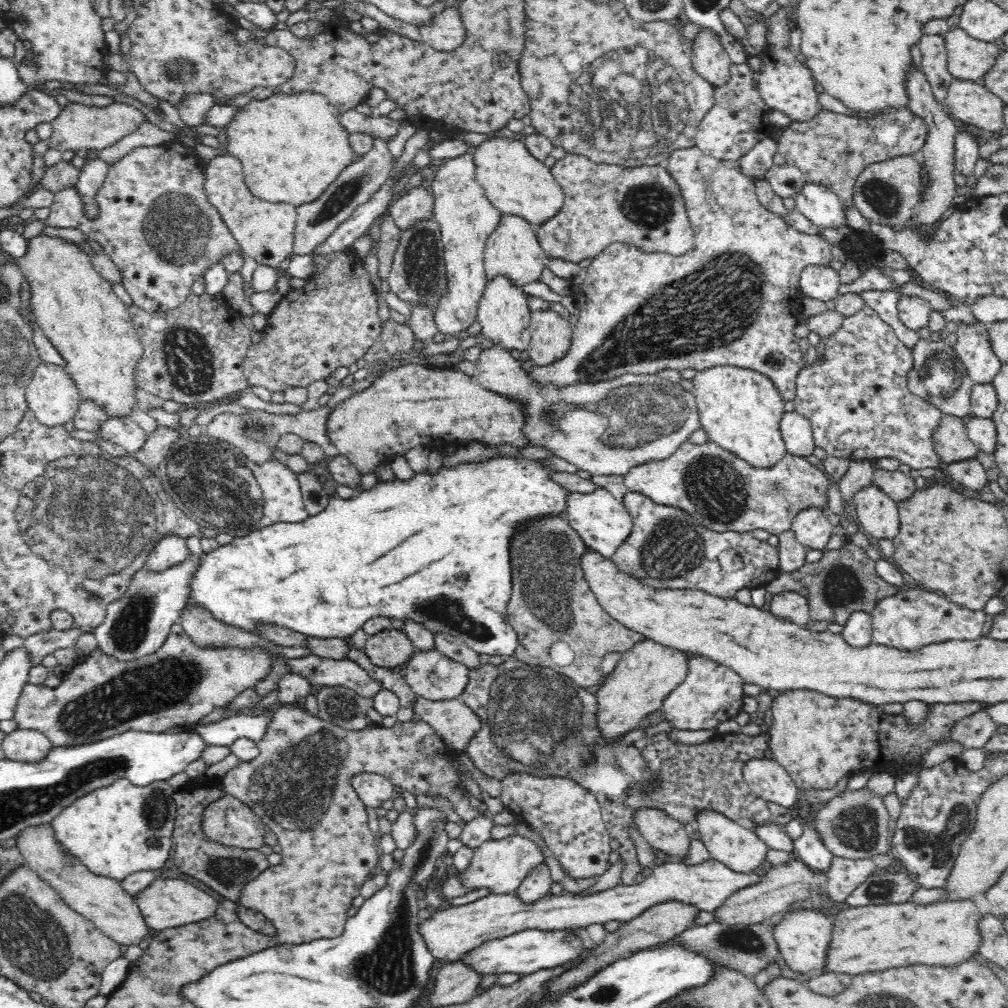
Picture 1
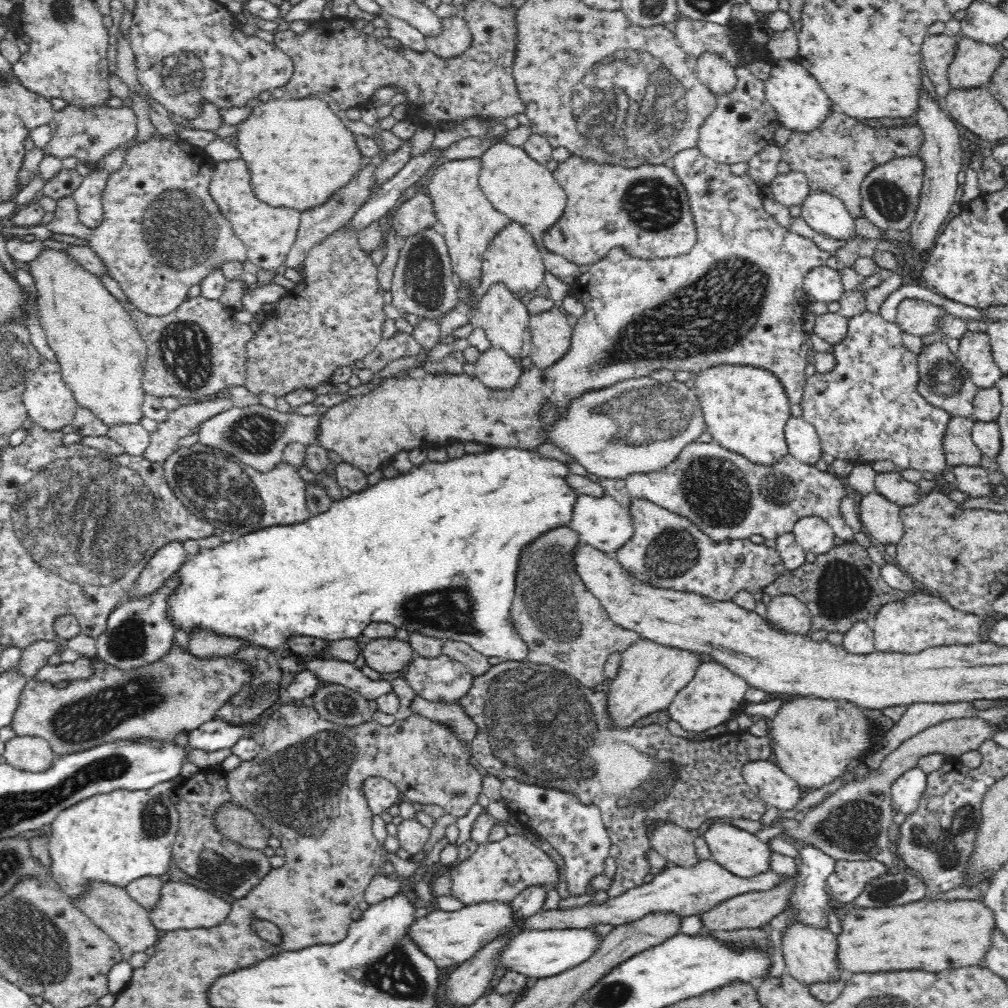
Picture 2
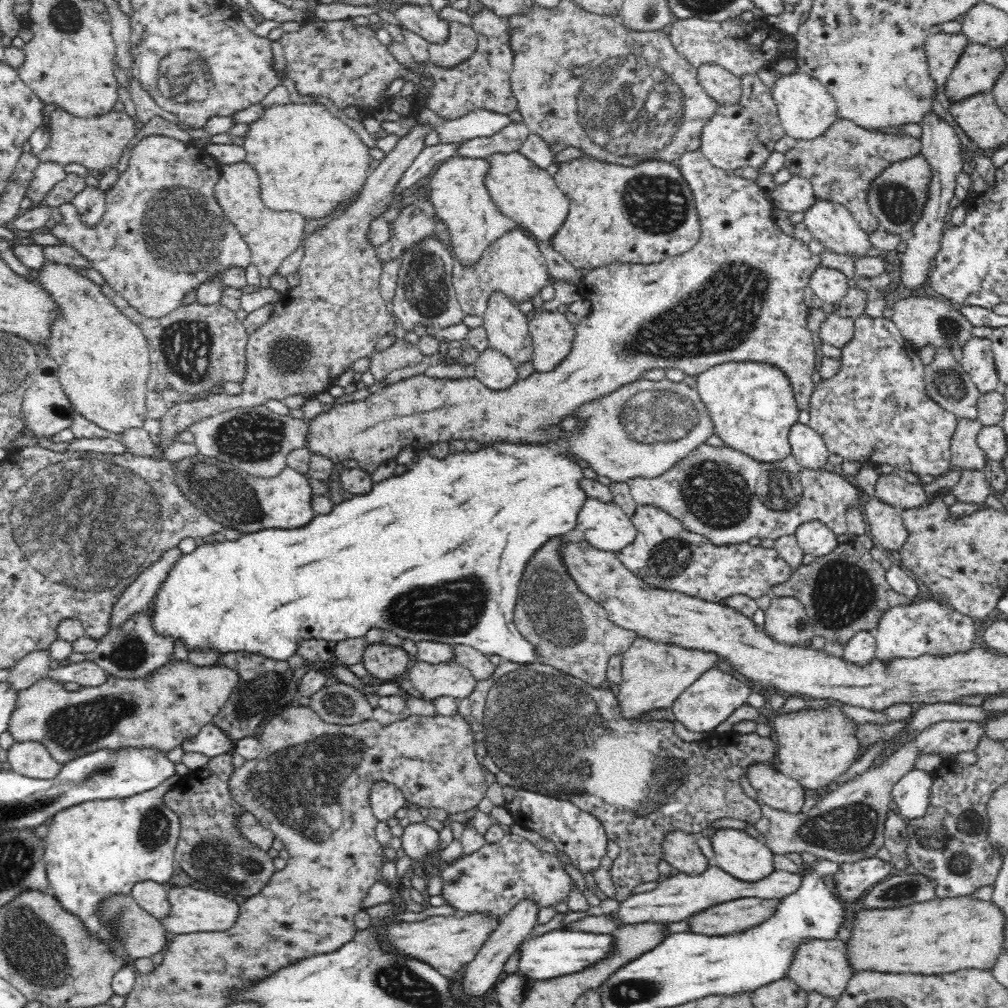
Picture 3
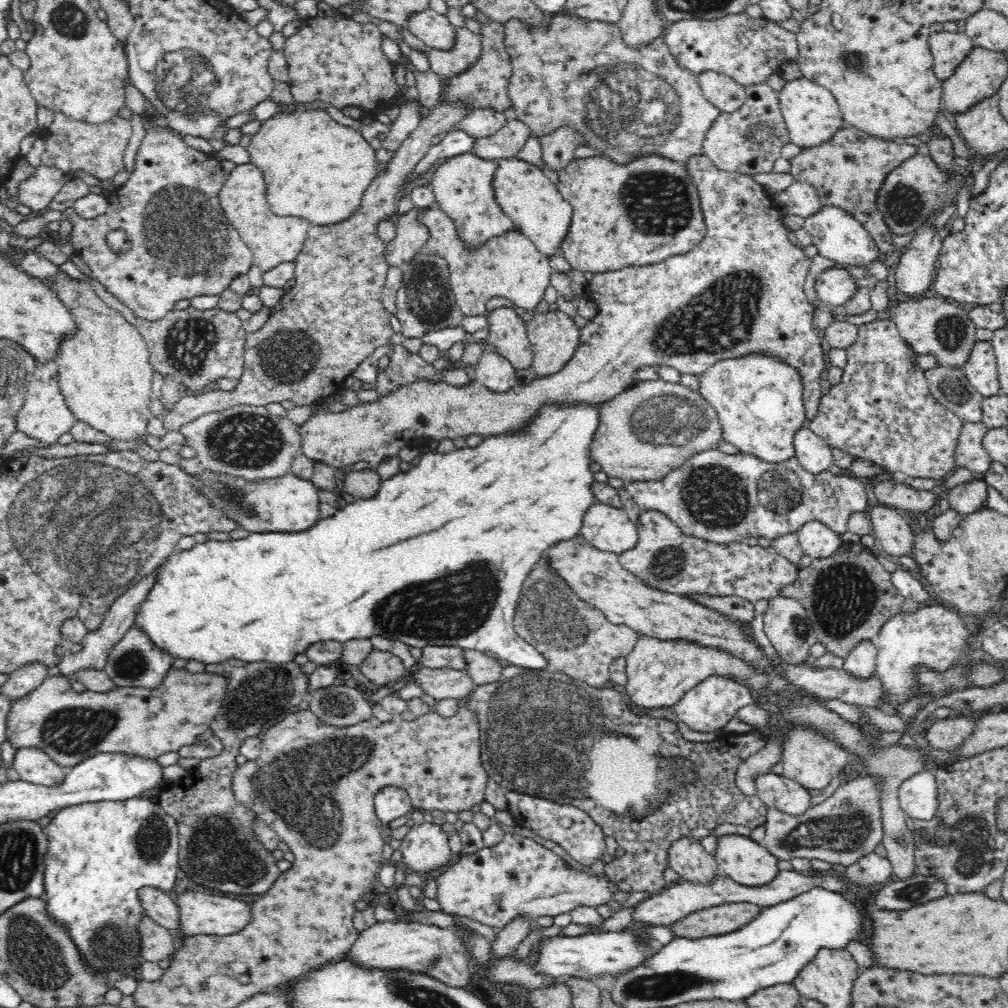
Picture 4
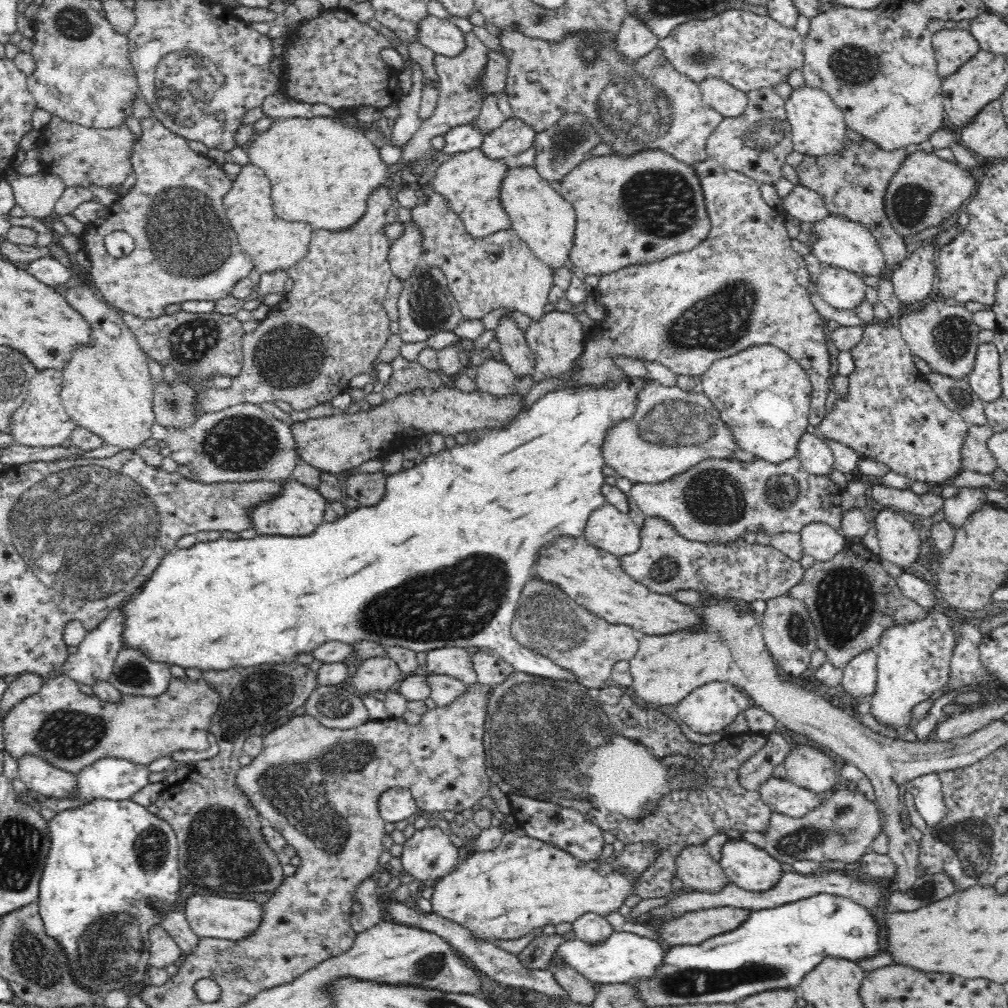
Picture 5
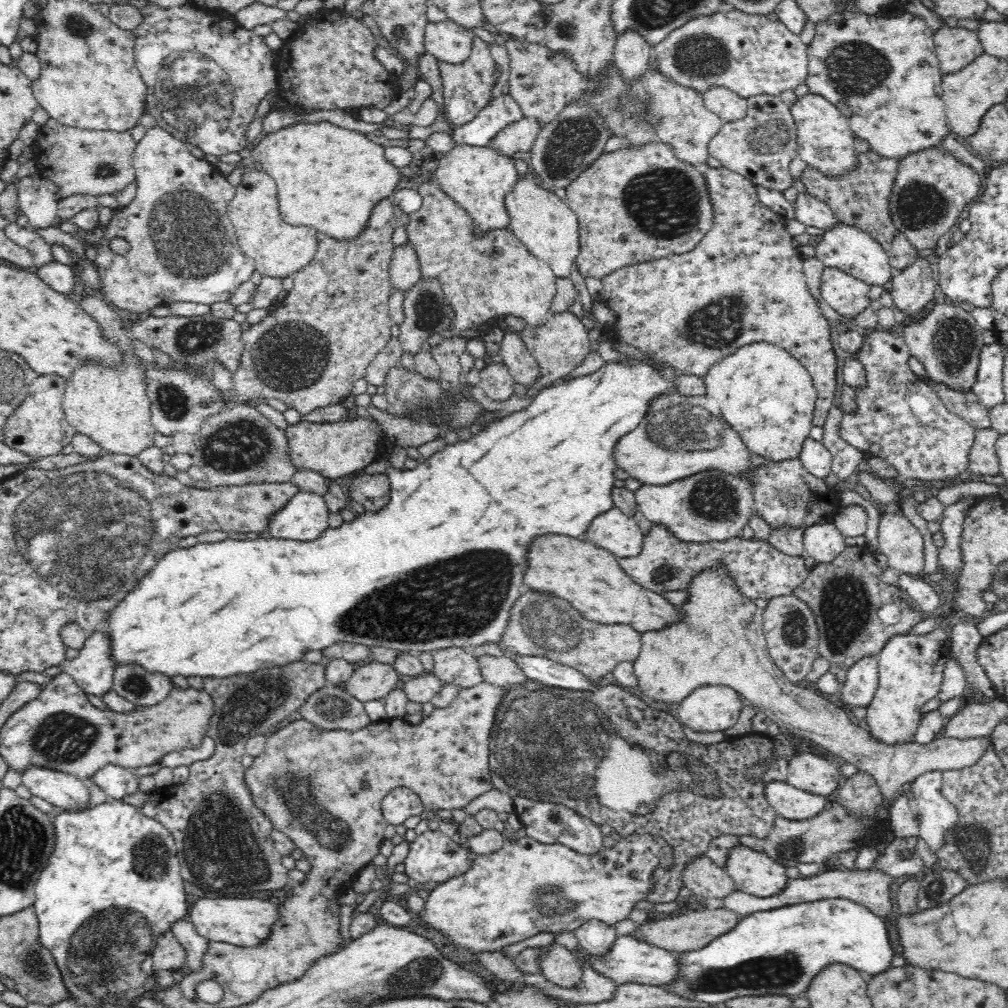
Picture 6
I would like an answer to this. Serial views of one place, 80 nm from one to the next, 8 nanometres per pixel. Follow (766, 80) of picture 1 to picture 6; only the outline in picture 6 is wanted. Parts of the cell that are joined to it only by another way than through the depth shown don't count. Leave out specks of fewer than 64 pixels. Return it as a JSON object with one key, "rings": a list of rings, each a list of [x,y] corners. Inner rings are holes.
{"rings":[[[810,93],[798,97],[790,110],[797,126],[797,152],[800,159],[826,177],[848,176],[850,172],[858,170],[860,165],[857,156],[862,152],[854,148],[856,136],[847,118],[836,106],[820,95]]]}

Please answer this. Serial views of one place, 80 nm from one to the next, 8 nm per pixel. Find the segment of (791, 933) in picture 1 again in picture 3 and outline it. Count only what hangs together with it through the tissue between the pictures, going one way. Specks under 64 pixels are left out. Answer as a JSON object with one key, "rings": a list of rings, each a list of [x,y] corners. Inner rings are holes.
{"rings":[[[811,940],[796,951],[788,976],[807,994],[818,993],[838,1004],[846,994],[849,980],[855,973],[856,970],[849,963],[847,945],[843,941]]]}

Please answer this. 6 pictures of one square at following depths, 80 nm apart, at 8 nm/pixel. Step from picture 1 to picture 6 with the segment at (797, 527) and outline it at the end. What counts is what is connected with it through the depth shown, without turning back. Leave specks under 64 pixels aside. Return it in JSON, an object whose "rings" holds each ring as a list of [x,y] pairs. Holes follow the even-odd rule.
{"rings":[[[831,523],[806,527],[803,534],[805,556],[812,556],[818,563],[829,563],[847,547],[844,539],[840,528]]]}

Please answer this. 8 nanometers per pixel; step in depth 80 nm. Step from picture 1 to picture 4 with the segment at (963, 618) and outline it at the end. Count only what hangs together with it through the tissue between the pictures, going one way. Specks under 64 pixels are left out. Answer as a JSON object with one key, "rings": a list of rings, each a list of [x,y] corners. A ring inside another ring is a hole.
{"rings":[[[930,603],[916,612],[891,616],[872,640],[877,649],[875,674],[884,689],[876,707],[886,714],[897,715],[899,706],[909,703],[914,697],[922,701],[924,694],[917,670],[926,667],[936,673],[945,673],[953,661],[966,652],[965,646],[971,641],[973,635],[964,626],[963,618],[942,605]]]}

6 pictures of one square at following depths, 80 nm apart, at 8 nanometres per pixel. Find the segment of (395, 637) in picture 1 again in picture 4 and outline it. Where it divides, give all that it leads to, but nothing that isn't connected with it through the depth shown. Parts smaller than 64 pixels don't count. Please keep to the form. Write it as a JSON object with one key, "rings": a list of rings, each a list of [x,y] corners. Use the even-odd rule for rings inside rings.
{"rings":[[[374,649],[374,652],[357,667],[367,680],[380,688],[398,682],[406,674],[406,668],[400,658],[377,649]]]}

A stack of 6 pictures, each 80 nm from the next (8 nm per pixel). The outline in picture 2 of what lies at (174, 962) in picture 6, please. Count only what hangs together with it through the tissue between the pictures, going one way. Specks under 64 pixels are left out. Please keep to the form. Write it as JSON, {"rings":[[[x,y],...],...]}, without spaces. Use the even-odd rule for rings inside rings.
{"rings":[[[94,882],[92,890],[86,892],[84,898],[75,902],[75,905],[120,947],[126,960],[136,952],[146,952],[152,948],[162,935],[150,921],[150,912],[134,901],[125,888]]]}

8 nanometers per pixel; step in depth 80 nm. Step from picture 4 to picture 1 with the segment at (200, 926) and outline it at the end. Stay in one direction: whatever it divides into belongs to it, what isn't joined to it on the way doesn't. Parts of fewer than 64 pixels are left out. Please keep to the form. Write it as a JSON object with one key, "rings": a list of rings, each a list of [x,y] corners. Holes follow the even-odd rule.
{"rings":[[[157,878],[156,882],[136,899],[137,905],[142,911],[146,925],[153,933],[168,928],[178,928],[186,924],[200,924],[204,920],[218,916],[220,902],[206,894],[206,892],[184,882],[184,880],[167,880]]]}

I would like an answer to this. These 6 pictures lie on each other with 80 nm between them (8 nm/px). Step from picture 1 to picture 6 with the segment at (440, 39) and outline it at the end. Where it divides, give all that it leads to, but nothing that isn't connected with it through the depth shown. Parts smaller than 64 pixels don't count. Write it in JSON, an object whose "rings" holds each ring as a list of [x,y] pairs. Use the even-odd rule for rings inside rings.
{"rings":[[[480,38],[474,40],[471,55],[465,63],[440,63],[440,74],[443,80],[444,114],[452,124],[463,125],[471,120],[492,99],[492,93],[498,79],[497,65],[490,55],[490,47]],[[384,199],[380,201],[372,211],[367,227],[355,238],[349,241],[338,241],[328,236],[321,236],[318,243],[315,257],[305,267],[293,272],[291,278],[293,280],[293,287],[286,297],[281,301],[281,305],[277,307],[271,314],[268,314],[262,322],[257,325],[252,325],[248,330],[242,333],[243,353],[240,358],[240,366],[236,368],[233,377],[232,392],[226,391],[226,399],[232,403],[254,403],[256,399],[277,399],[288,407],[288,409],[296,409],[301,415],[309,415],[317,409],[323,409],[330,405],[341,403],[348,398],[352,393],[354,384],[365,378],[367,366],[376,358],[376,355],[387,345],[391,339],[393,320],[389,315],[389,298],[391,295],[390,286],[390,263],[392,255],[396,246],[392,243],[392,234],[399,226],[399,210],[393,201]]]}

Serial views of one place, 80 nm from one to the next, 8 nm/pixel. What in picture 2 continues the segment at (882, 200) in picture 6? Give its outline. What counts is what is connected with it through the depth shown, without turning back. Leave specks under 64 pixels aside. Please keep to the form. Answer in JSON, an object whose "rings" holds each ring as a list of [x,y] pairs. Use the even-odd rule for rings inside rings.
{"rings":[[[834,110],[827,119],[812,132],[793,132],[788,143],[781,148],[781,160],[788,163],[791,171],[802,172],[808,179],[812,191],[822,191],[839,198],[846,205],[850,214],[855,218],[865,217],[862,210],[861,184],[870,171],[890,162],[898,157],[919,156],[924,140],[922,129],[919,125],[905,128],[886,128],[886,126],[871,128],[856,119]]]}

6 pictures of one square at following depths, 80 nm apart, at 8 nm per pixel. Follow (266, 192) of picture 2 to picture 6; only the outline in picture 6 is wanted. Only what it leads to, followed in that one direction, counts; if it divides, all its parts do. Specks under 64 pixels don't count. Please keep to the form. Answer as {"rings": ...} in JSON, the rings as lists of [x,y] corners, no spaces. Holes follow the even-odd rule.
{"rings":[[[330,122],[300,123],[268,133],[247,158],[240,159],[234,164],[226,164],[219,160],[215,166],[225,178],[228,178],[237,168],[248,166],[250,162],[260,163],[277,184],[280,214],[288,224],[312,227],[322,236],[349,241],[355,239],[367,227],[372,211],[379,203],[378,200],[383,201],[393,196],[398,190],[398,184],[403,181],[400,168],[386,159],[384,150],[384,147],[368,139],[364,133]]]}

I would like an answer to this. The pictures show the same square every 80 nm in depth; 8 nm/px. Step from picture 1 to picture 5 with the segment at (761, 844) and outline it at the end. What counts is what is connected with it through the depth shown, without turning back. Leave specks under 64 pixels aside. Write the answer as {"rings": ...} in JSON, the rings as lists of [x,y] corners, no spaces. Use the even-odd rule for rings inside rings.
{"rings":[[[741,838],[733,839],[722,847],[722,858],[719,864],[730,883],[748,892],[768,892],[782,882],[782,875],[784,875],[782,864],[778,860],[769,856],[764,848],[760,849],[747,841],[742,841]]]}

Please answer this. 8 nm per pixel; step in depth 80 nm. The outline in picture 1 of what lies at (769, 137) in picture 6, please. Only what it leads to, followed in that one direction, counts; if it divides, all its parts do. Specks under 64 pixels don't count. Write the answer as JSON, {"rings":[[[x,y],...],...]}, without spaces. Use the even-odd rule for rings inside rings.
{"rings":[[[747,63],[731,64],[730,80],[715,88],[714,106],[700,121],[695,134],[695,146],[715,159],[739,160],[747,155],[758,141],[768,137],[773,127],[769,120],[770,109],[761,97],[756,75]]]}

